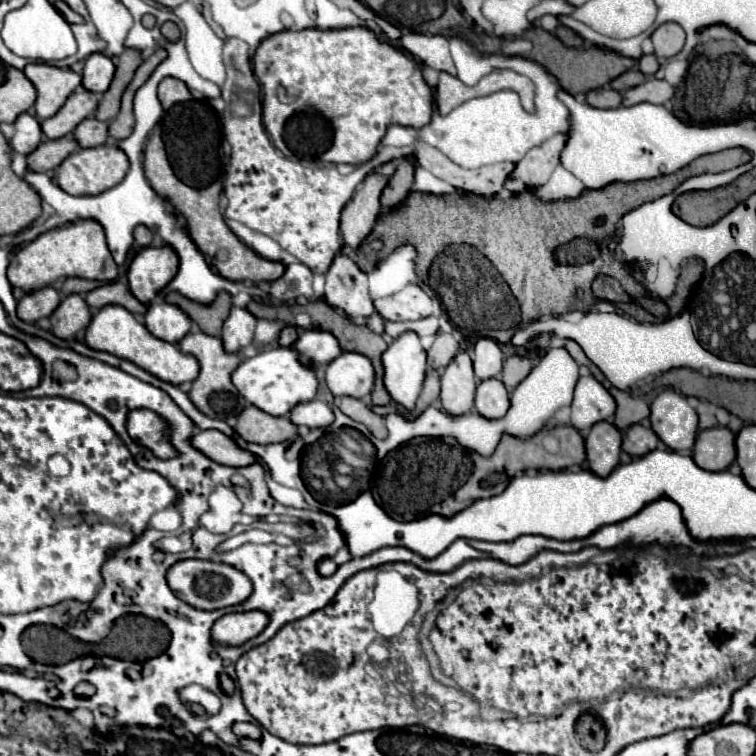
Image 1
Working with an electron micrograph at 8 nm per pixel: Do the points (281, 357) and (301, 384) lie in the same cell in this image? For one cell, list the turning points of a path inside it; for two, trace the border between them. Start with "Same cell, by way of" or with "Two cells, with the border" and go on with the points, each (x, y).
Same cell, by way of (282, 370)

